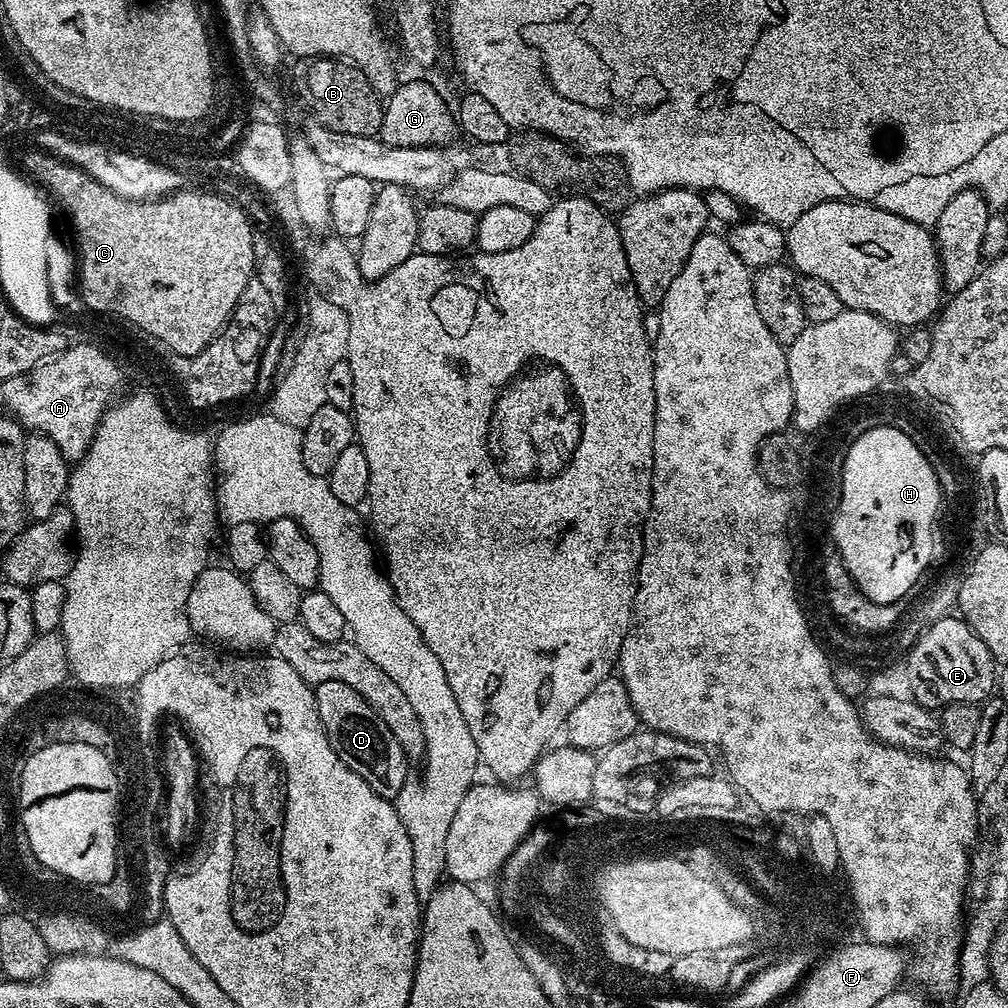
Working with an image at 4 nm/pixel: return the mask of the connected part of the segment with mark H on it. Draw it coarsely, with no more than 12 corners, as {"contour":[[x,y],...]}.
{"contour":[[900,429],[848,447],[832,536],[856,588],[925,575],[941,483]]}

